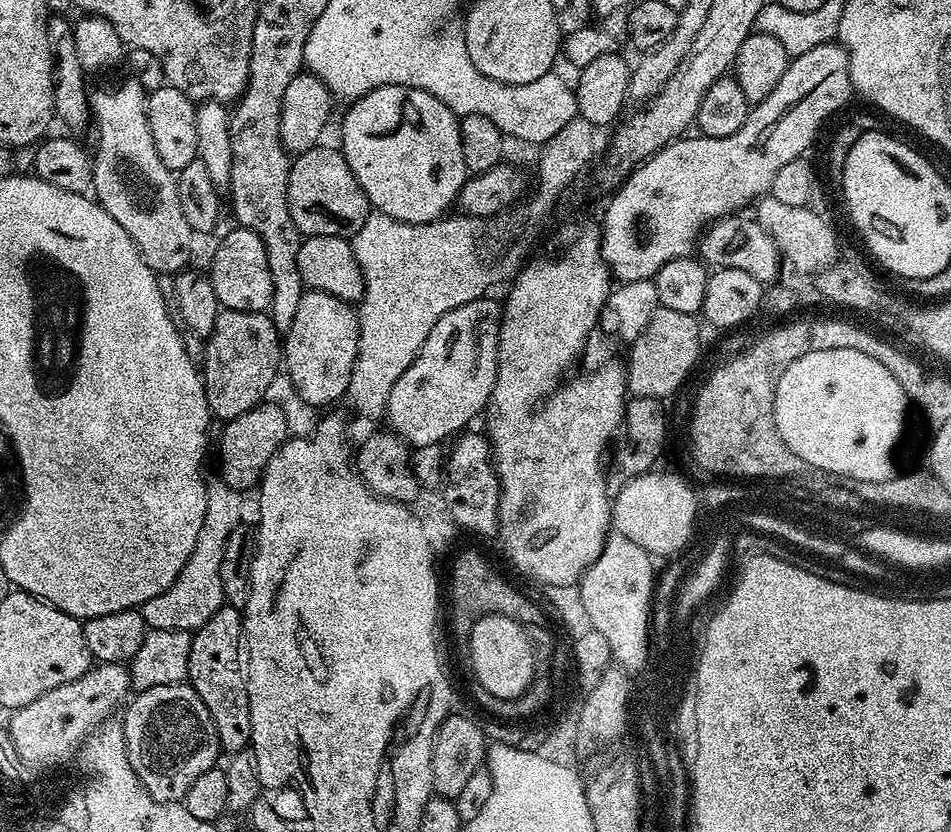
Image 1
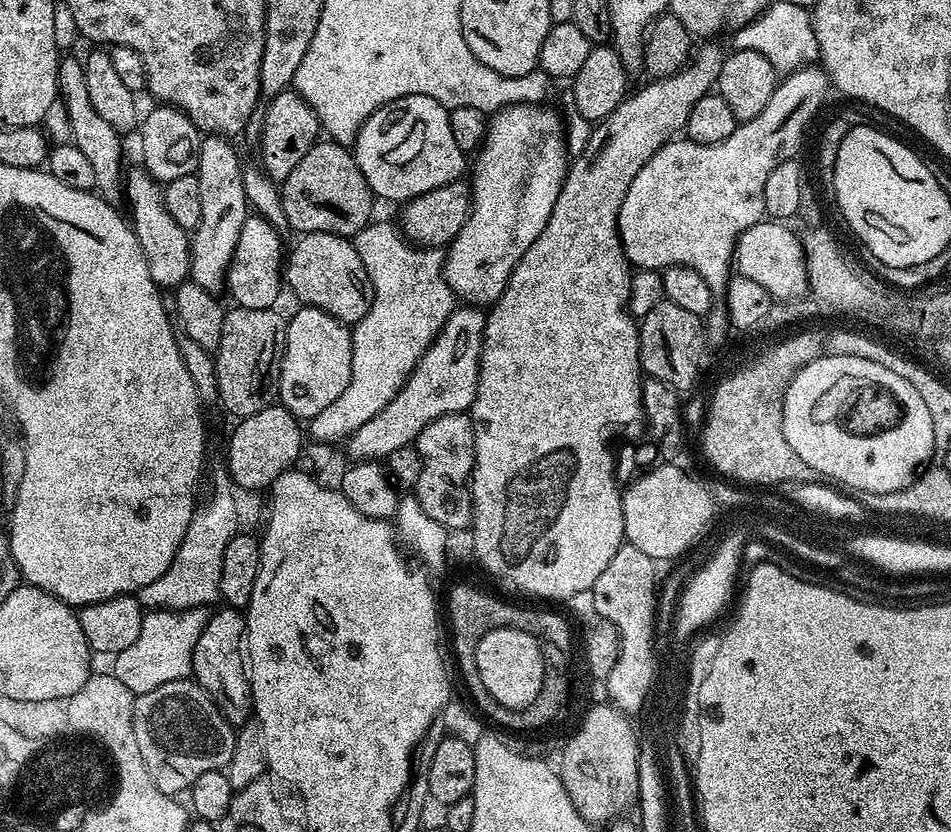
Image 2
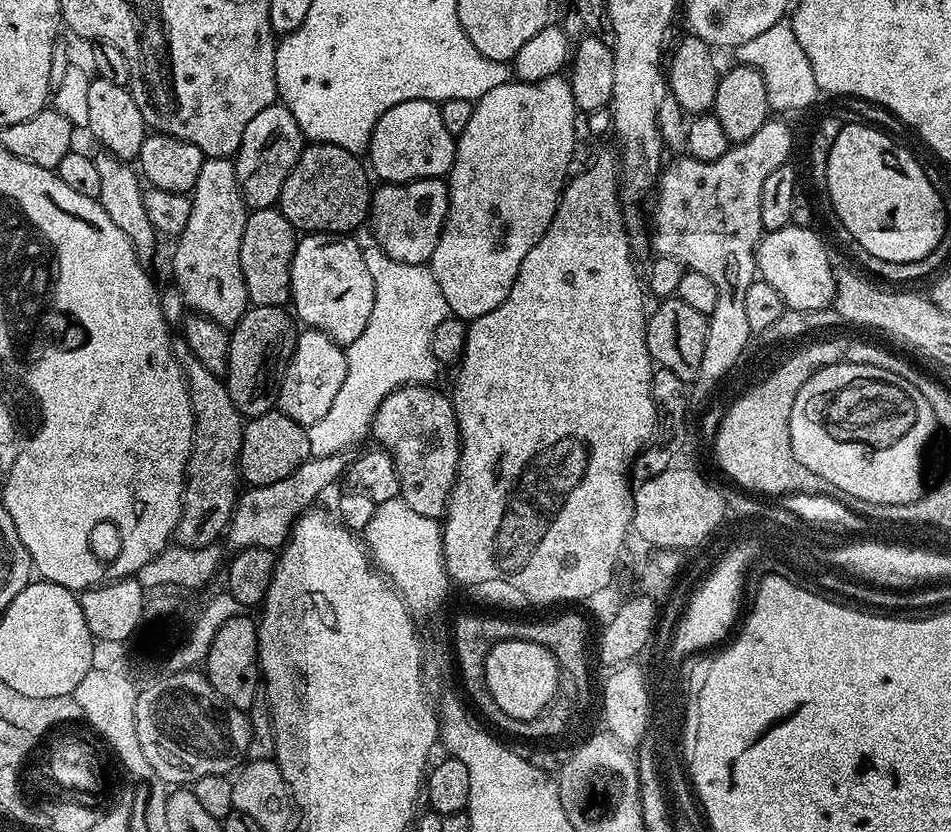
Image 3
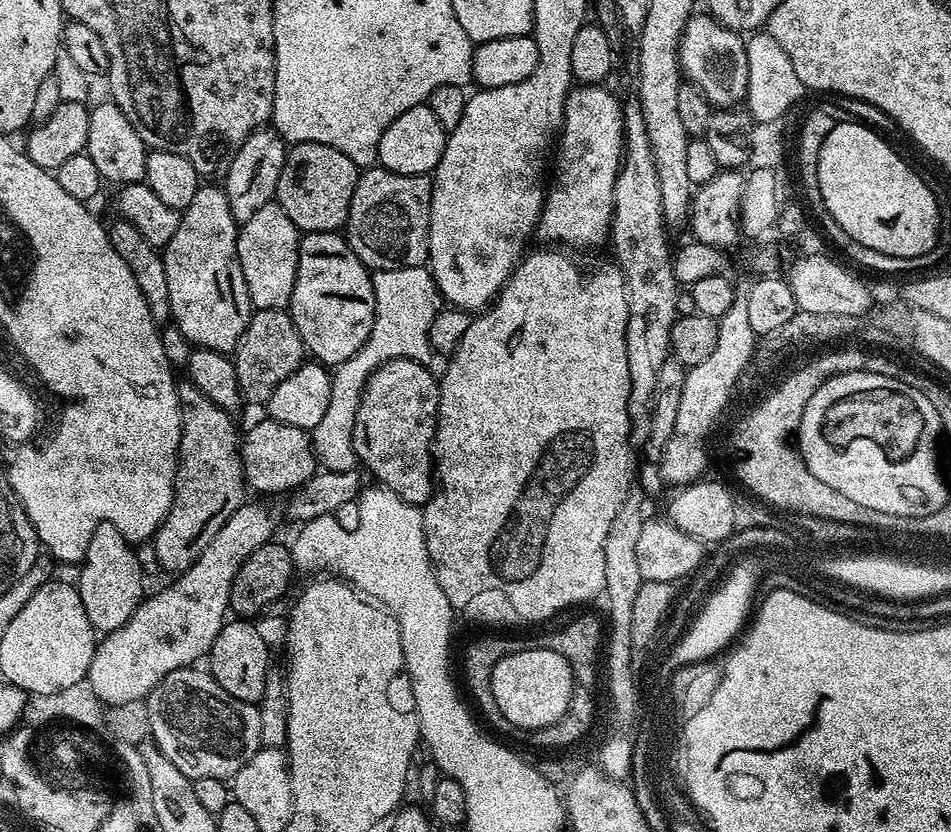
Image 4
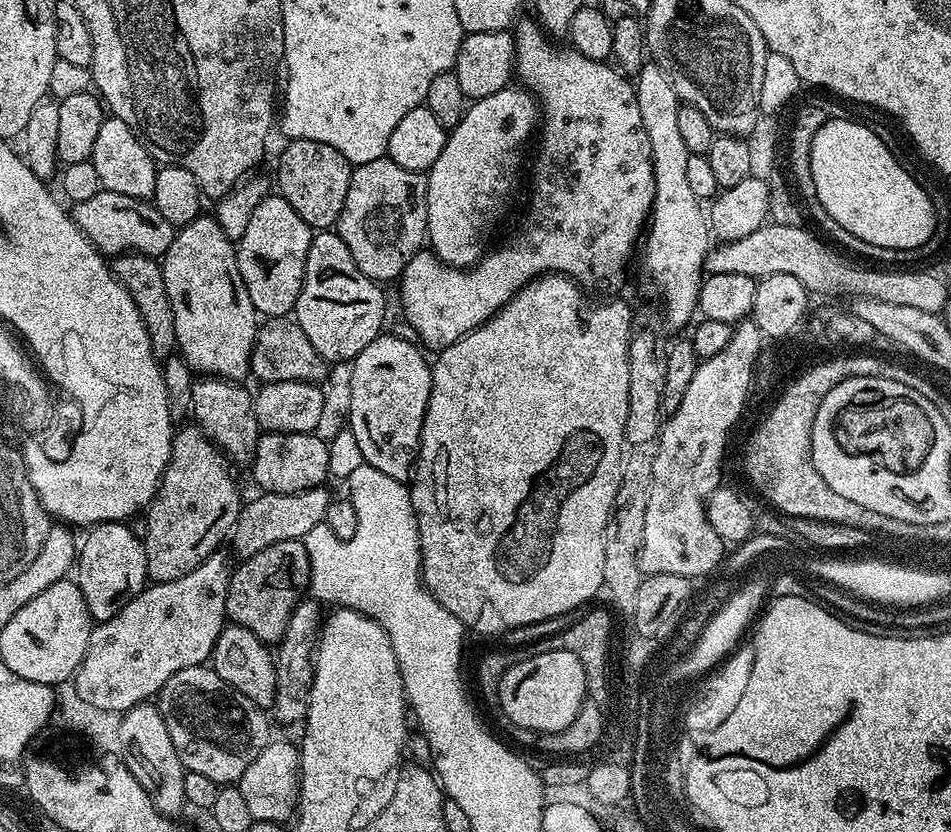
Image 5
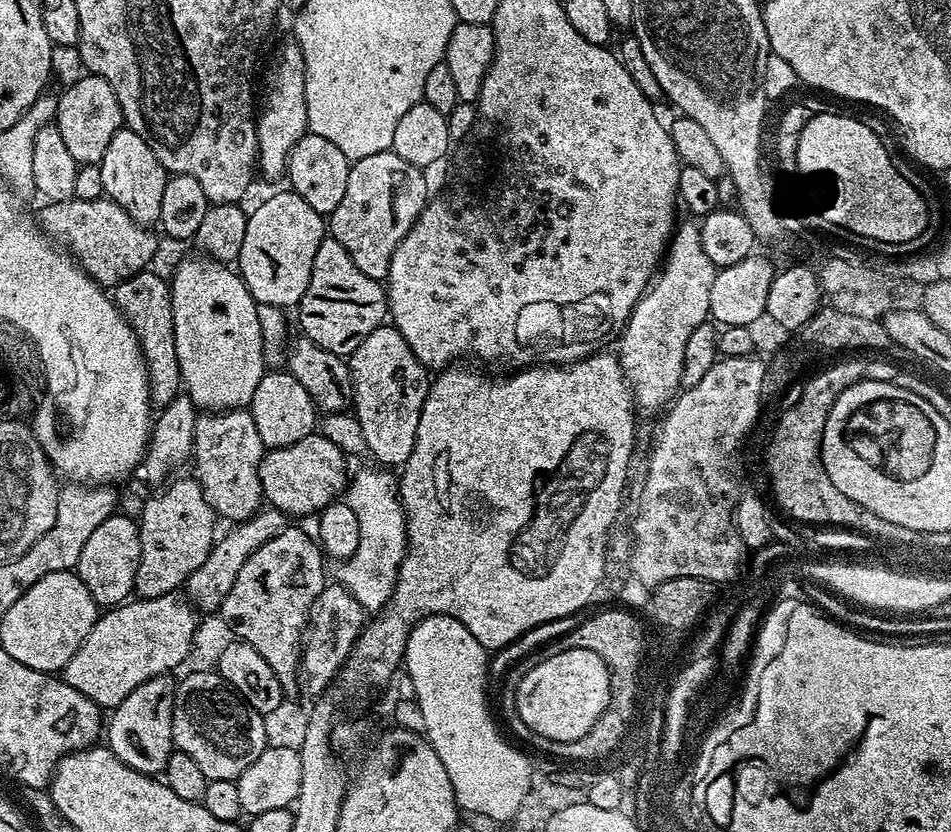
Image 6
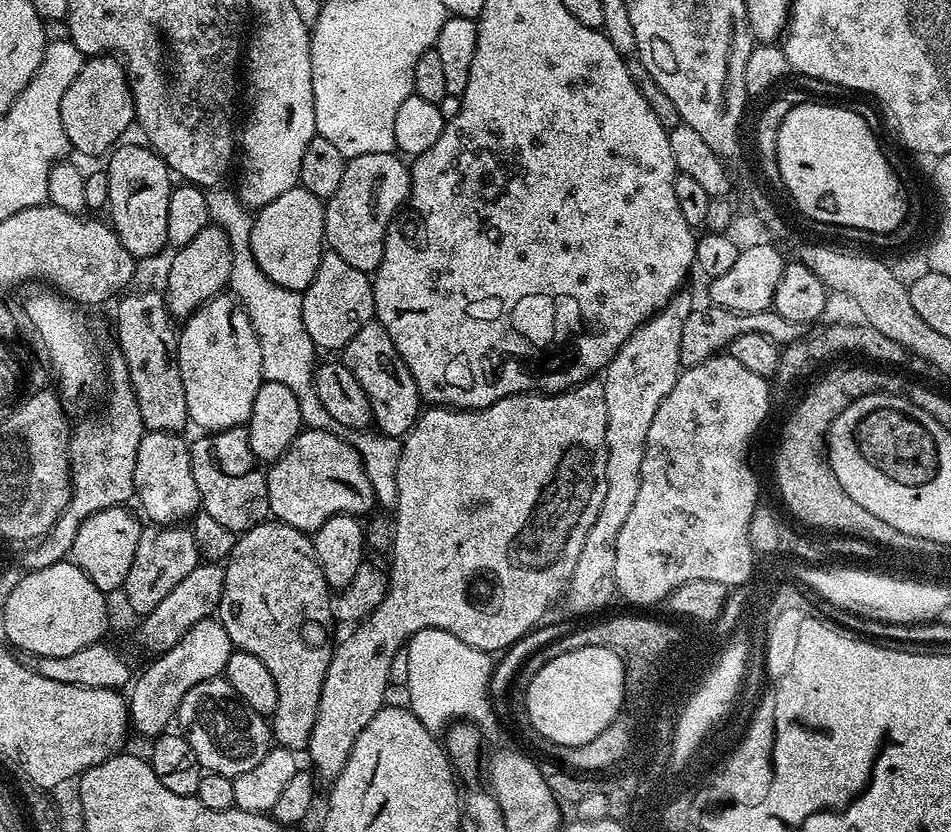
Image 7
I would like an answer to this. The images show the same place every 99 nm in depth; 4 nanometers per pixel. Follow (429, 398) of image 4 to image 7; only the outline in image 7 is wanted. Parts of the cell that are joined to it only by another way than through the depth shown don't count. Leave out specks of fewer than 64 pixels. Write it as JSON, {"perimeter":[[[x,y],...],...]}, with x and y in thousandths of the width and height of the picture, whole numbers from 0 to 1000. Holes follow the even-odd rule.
{"perimeter":[[[392,387],[381,392],[381,397],[376,397],[376,401],[372,401],[372,406],[368,406],[366,415],[360,419],[360,436],[370,446],[372,454],[376,454],[381,469],[385,469],[394,513],[408,526],[428,524],[444,494],[442,470],[435,459],[435,450],[431,450],[427,435],[423,435],[410,401],[406,401],[402,391]]]}

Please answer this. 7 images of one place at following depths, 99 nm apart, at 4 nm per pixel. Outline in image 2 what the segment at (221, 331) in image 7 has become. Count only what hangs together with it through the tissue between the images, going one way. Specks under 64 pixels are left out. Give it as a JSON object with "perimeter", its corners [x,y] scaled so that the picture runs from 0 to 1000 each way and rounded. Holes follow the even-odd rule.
{"perimeter":[[[216,162],[210,169],[210,194],[204,208],[208,214],[208,233],[212,237],[212,262],[200,284],[200,334],[208,344],[228,353],[237,350],[242,310],[246,305],[246,296],[250,296],[254,267],[259,267],[263,257],[257,228],[257,202],[244,173],[247,172],[239,163]]]}

